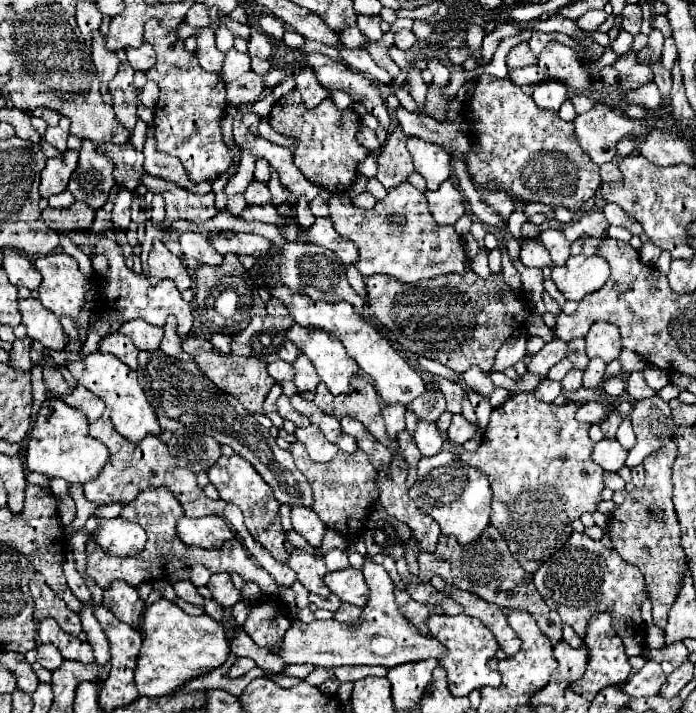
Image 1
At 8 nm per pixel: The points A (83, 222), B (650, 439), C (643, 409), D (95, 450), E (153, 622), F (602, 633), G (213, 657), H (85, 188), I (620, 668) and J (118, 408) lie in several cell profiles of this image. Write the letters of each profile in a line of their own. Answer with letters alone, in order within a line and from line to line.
A
B C
D
E G
F I
H
J

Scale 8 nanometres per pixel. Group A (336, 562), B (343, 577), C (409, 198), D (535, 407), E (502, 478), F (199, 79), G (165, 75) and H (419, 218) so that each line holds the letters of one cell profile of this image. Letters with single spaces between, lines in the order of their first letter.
A
B
C H
D E
F G

